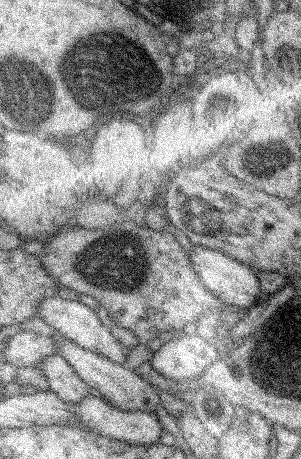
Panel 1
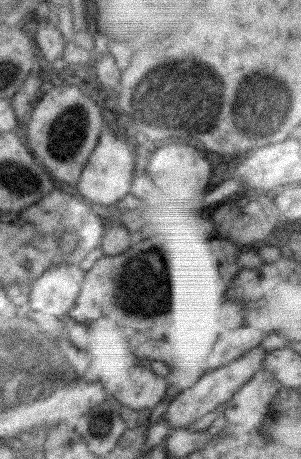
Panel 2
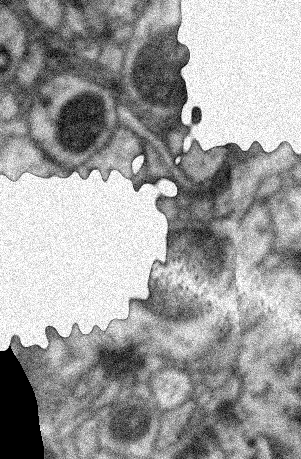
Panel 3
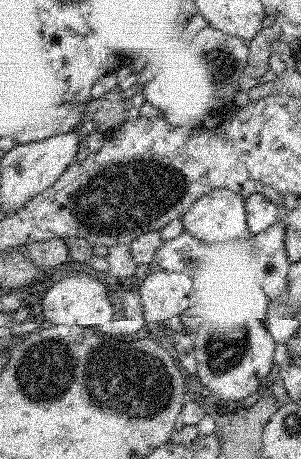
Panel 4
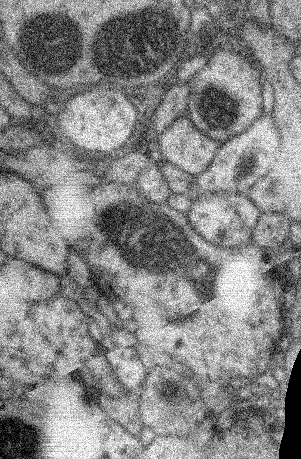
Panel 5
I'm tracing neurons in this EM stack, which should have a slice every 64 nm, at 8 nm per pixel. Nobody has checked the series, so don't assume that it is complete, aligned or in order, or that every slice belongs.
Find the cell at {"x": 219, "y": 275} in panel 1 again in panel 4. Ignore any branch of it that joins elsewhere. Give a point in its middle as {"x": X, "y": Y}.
{"x": 219, "y": 215}

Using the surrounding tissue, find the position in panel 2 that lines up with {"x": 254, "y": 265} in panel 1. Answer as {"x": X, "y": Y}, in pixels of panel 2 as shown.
{"x": 33, "y": 283}

